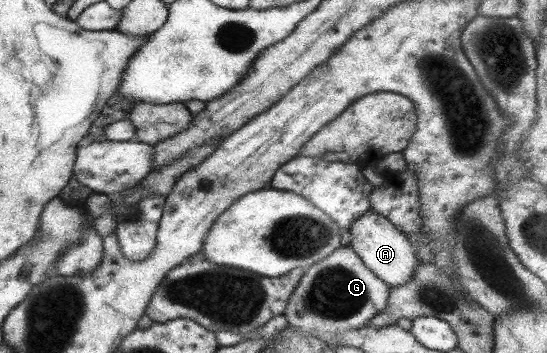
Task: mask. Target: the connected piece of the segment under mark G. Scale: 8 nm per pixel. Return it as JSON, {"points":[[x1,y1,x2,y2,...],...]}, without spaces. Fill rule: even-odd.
{"points":[[340,247,304,269,281,315,287,318,287,327,295,331,323,334,342,333,347,329,359,331,386,307,388,287,362,264,353,250]]}

